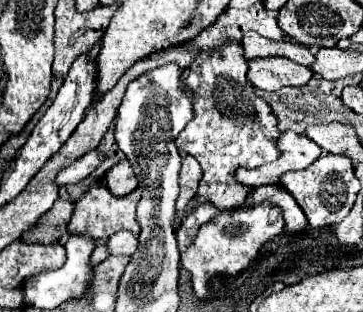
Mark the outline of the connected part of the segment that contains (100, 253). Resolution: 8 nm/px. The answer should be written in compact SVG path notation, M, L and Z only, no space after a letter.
M107 238L99 239L98 241L102 241L97 244L96 249L94 249L92 253L92 257L90 258L90 262L92 266L96 266L97 264L106 260L110 253L107 248Z

